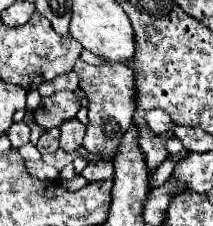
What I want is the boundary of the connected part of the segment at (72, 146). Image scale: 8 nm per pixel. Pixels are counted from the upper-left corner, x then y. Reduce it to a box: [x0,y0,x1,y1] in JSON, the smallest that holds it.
[60,119,86,153]

